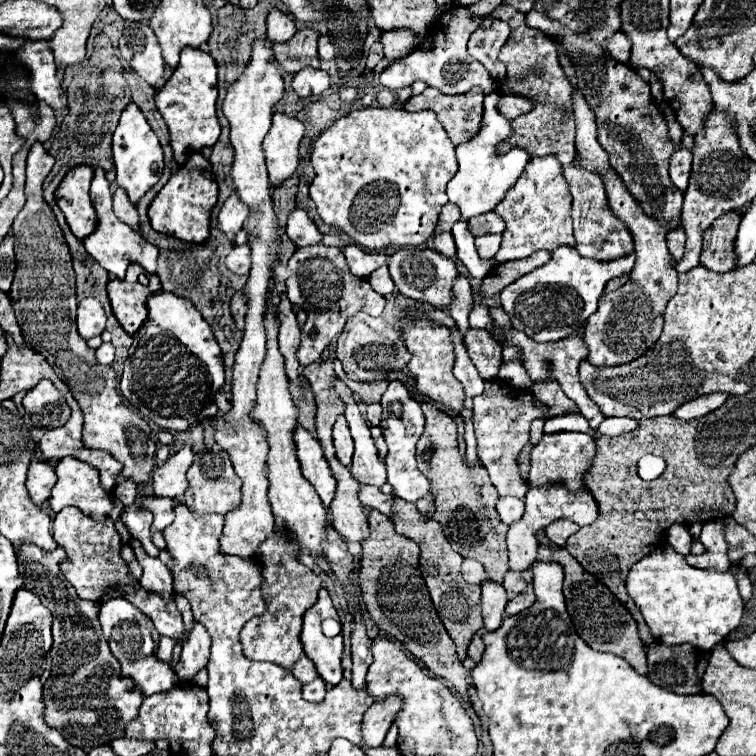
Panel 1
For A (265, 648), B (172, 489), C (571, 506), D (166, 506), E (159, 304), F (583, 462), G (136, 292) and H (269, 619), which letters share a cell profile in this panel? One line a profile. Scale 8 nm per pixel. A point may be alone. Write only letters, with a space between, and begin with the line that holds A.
A H
B
C
D
E
F
G

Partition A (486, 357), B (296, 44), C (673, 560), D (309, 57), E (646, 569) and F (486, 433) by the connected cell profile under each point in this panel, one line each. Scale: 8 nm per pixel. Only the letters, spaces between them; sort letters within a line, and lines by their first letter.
A
B D
C E
F

